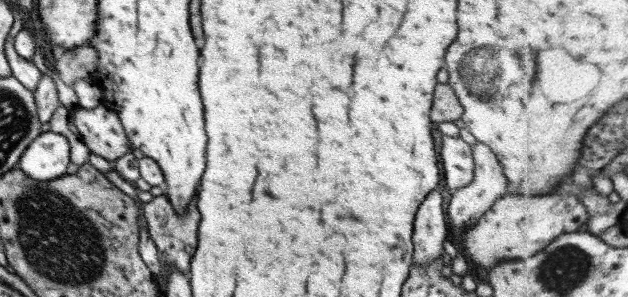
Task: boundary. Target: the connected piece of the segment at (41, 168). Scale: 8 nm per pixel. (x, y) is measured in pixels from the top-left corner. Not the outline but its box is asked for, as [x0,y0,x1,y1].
[17,130,70,182]

